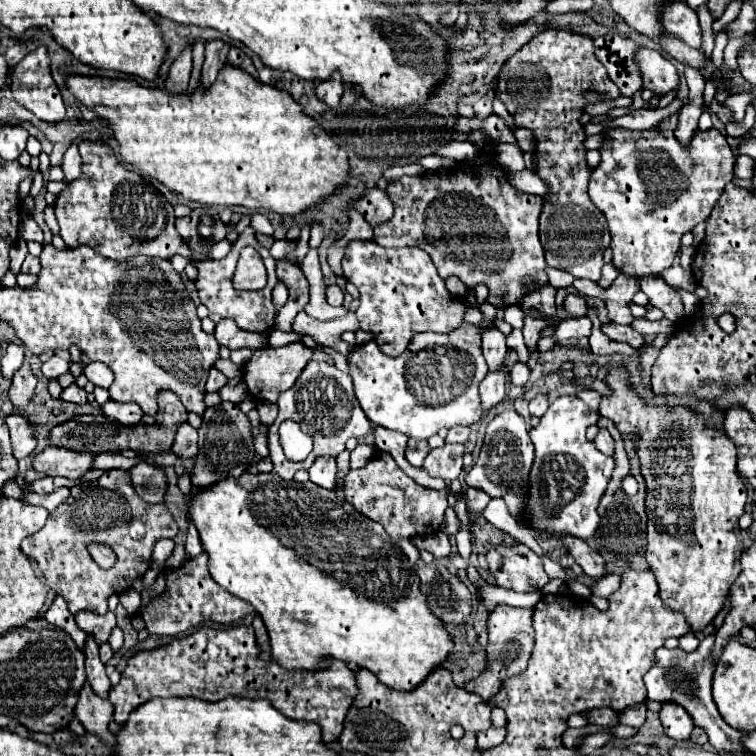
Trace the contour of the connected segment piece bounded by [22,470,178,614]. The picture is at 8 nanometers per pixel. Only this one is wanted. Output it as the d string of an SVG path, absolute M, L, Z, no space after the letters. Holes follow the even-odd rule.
M108 470L100 478L88 482L88 484L72 486L68 500L62 502L54 512L50 512L46 526L22 542L22 552L38 564L38 568L46 580L46 586L56 590L56 594L60 594L68 602L68 608L72 614L76 614L78 610L106 614L108 598L112 594L120 594L120 592L132 588L134 580L138 580L152 566L148 562L152 558L154 544L160 538L172 538L176 534L178 534L176 522L172 520L172 516L164 504L146 504L134 492L128 472ZM88 542L110 544L110 548L114 548L114 552L116 552L116 564L108 570L100 568L88 552Z

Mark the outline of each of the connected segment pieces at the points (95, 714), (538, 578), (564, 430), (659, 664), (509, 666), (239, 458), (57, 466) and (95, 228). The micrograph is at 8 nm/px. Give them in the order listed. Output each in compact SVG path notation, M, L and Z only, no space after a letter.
M84 684L82 690L78 692L78 704L74 708L74 714L88 732L96 734L104 744L114 746L114 736L108 730L108 724L114 714L114 706L110 704L110 700L96 696L90 684Z
M524 544L490 546L486 562L496 584L514 592L538 592L550 582L542 558Z
M560 396L550 404L540 424L532 428L530 440L534 442L536 458L530 472L530 500L526 502L532 528L546 534L574 534L582 540L594 538L600 520L596 506L614 470L614 458L598 452L586 438L586 428L596 420L598 414L578 396Z
M714 636L704 638L700 642L698 650L690 652L690 654L684 654L684 650L680 650L680 648L674 648L674 650L658 648L656 664L644 676L648 698L656 700L656 702L676 702L676 704L684 706L686 712L692 716L694 724L702 726L706 730L708 740L716 750L744 752L746 754L746 750L740 746L740 740L744 738L744 734L730 728L722 720L722 716L720 716L720 712L712 700L712 672L714 672L714 662L710 660L712 646L714 646Z
M496 606L496 610L488 616L488 668L486 676L478 676L468 682L464 688L472 693L480 694L484 700L492 700L502 686L502 680L522 674L530 660L534 648L534 628L532 628L532 610L530 608L512 608L512 606Z
M220 402L218 406L206 408L198 434L200 434L198 456L196 456L196 464L192 468L192 484L196 488L212 486L214 482L218 482L226 476L240 478L242 472L248 470L248 466L256 458L256 452L252 446L250 422L248 422L248 416L238 408L238 404Z
M46 448L34 454L32 466L44 476L64 476L70 480L80 478L92 464L92 454L78 454L66 448Z
M82 140L78 144L78 148L80 148L80 156L82 156L82 176L78 180L70 182L58 194L56 206L54 206L58 224L60 224L60 236L68 248L90 246L100 256L110 258L110 260L118 260L118 262L124 262L124 260L138 256L138 254L158 256L158 258L170 258L174 254L182 254L189 262L194 263L186 240L182 240L182 236L174 228L172 204L154 186L150 186L138 172L122 168L114 150L106 142Z

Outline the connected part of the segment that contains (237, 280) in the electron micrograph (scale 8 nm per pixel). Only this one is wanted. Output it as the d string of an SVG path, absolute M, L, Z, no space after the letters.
M252 246L242 248L232 282L234 288L240 290L259 290L266 286L267 273L263 260Z

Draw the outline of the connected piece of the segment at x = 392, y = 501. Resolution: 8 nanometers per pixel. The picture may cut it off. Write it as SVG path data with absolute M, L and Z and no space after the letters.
M378 452L364 468L350 470L344 480L346 502L354 504L354 508L366 518L382 524L394 542L400 542L402 538L436 534L444 522L448 494L450 488L434 490L416 484L398 468L388 452Z

